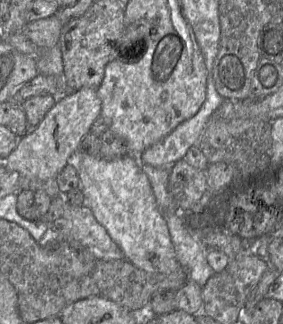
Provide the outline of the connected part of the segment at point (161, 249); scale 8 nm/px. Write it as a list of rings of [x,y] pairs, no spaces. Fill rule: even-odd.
[[[79,149],[69,164],[73,164],[78,172],[79,190],[84,196],[83,205],[92,211],[97,221],[120,247],[124,259],[149,273],[171,273],[181,267],[167,222],[137,158],[127,155],[120,159],[105,160]]]

